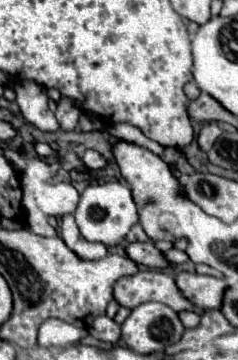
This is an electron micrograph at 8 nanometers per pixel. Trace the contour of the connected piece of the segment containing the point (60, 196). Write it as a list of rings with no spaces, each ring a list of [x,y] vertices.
[[[46,183],[44,189],[36,193],[36,203],[48,217],[64,217],[72,215],[78,205],[78,191],[74,189],[72,183]]]

